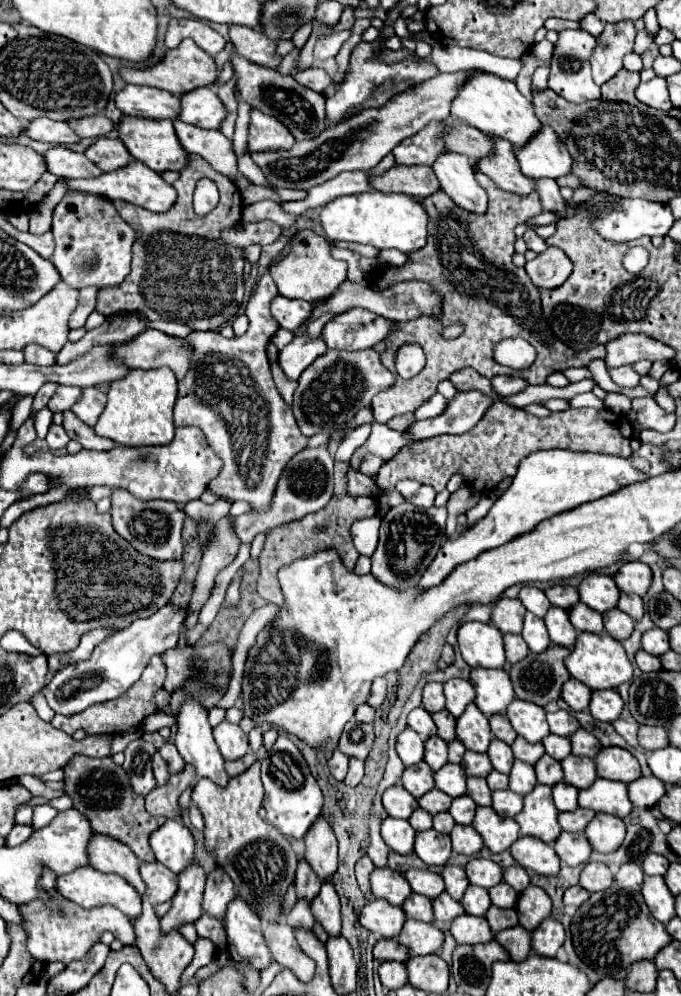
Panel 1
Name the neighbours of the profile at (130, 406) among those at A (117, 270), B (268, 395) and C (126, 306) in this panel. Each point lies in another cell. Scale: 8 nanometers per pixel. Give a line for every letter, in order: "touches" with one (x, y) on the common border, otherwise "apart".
A: apart
B: touches (177, 390)
C: apart

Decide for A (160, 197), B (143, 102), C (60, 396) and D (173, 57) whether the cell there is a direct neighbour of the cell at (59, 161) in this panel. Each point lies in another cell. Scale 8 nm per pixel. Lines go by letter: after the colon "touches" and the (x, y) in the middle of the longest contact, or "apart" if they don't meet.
A: touches (85, 178)
B: apart
C: apart
D: apart

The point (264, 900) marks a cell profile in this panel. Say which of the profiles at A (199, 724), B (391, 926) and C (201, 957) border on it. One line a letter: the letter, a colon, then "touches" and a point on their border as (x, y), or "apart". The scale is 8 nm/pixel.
A: touches (214, 782)
B: apart
C: apart

